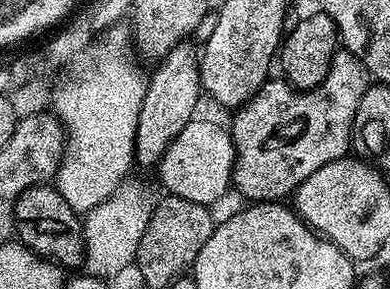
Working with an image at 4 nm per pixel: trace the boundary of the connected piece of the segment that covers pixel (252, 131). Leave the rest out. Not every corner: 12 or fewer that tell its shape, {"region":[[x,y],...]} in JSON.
{"region":[[371,78],[266,79],[232,114],[234,190],[280,202],[351,149]]}

